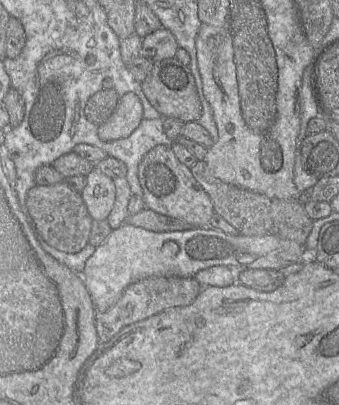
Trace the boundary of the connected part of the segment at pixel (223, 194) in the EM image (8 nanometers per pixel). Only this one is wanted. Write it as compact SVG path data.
M204 160L190 168L192 175L209 195L214 211L231 224L239 234L274 235L305 245L313 220L298 199L280 199L228 184L213 176Z

